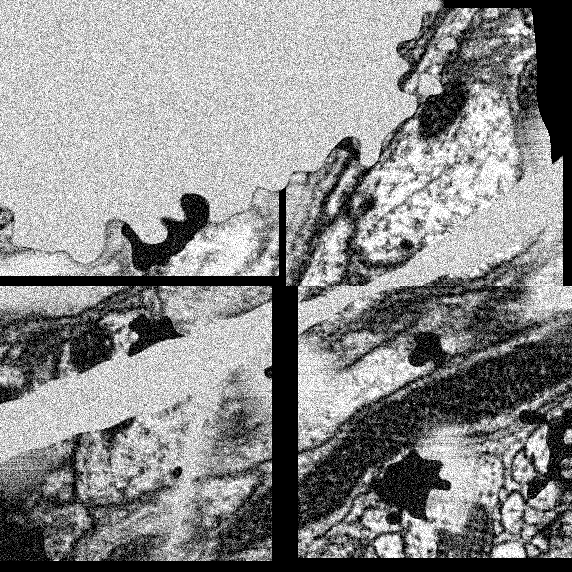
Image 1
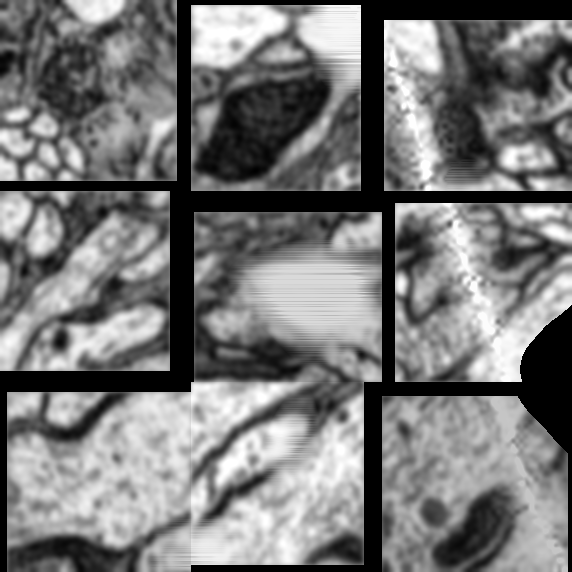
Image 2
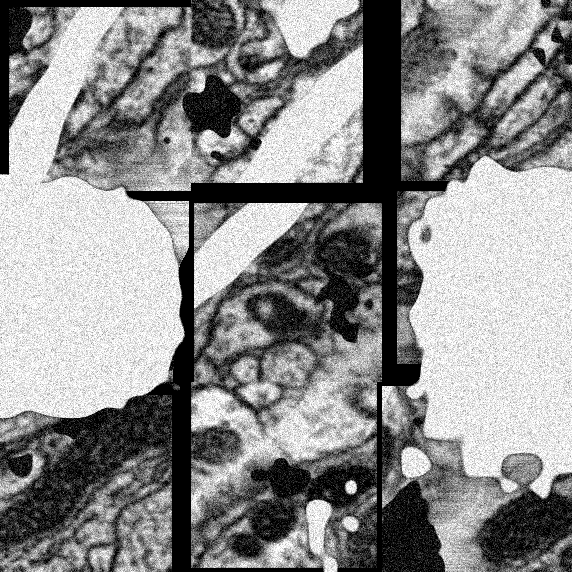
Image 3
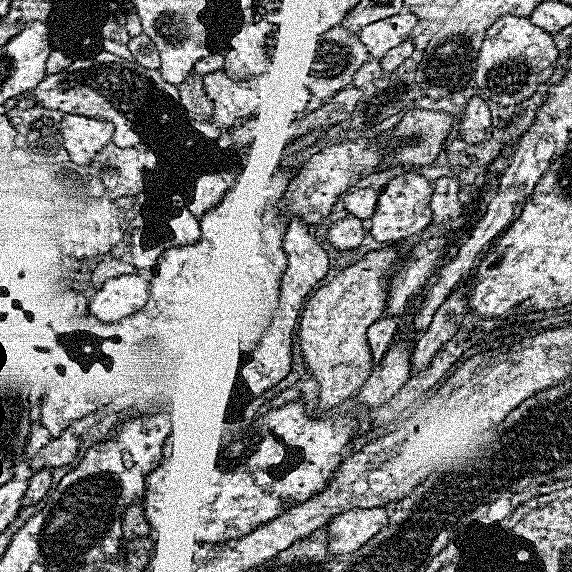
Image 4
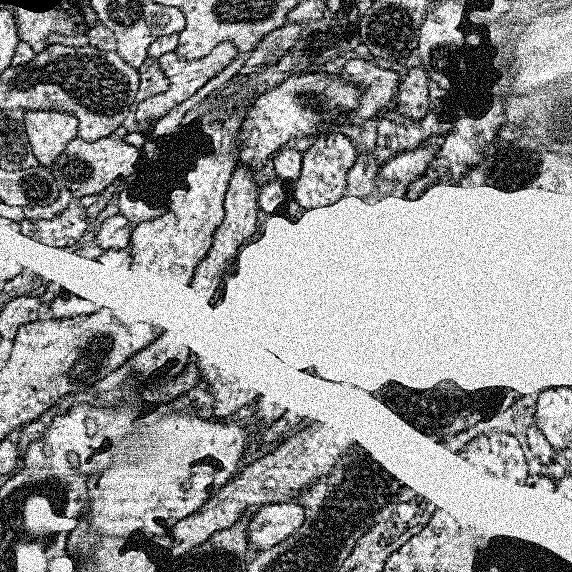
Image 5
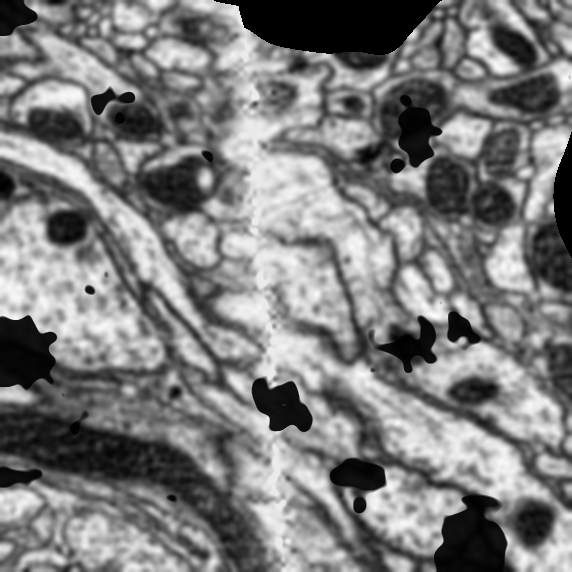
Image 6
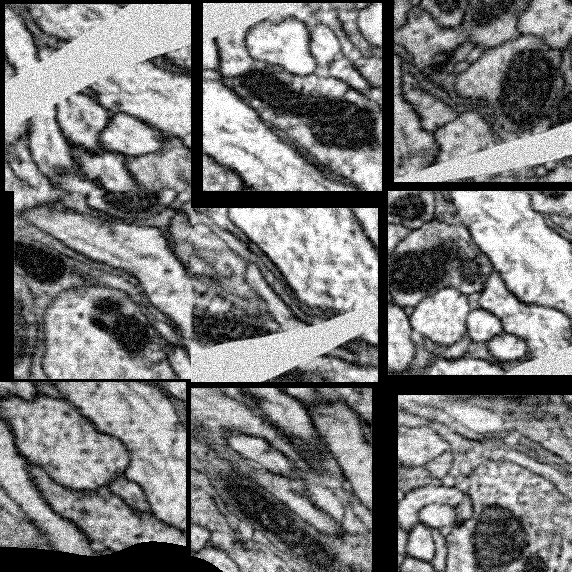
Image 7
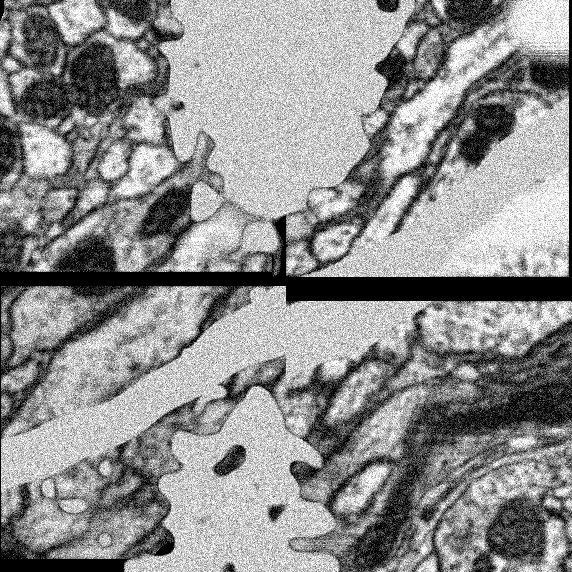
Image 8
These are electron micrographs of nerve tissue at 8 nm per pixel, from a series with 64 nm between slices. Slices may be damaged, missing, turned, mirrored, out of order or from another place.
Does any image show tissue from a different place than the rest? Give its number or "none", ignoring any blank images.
2

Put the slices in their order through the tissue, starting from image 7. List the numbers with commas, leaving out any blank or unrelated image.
7, 8, 6, 3, 5, 4, 1

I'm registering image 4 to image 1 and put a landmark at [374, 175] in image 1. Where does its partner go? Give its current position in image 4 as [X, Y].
[516, 227]

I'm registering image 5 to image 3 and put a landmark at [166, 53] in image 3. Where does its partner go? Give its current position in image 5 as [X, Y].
[214, 251]

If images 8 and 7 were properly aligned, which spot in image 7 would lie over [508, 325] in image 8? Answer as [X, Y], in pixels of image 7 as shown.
[314, 263]

